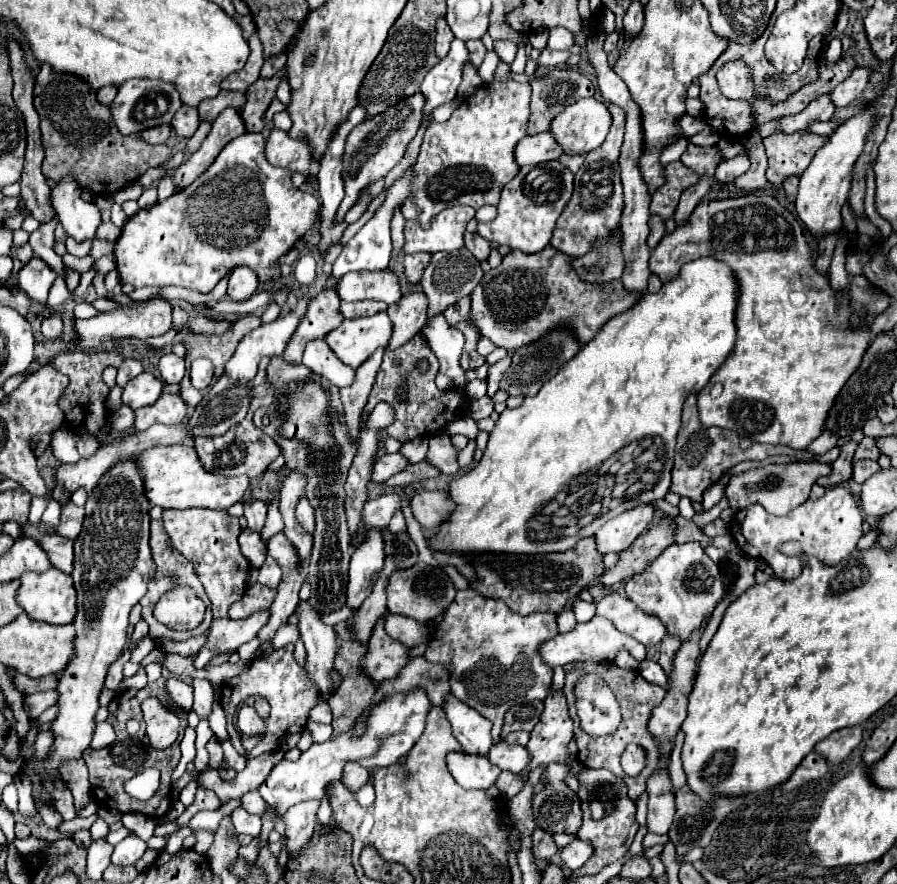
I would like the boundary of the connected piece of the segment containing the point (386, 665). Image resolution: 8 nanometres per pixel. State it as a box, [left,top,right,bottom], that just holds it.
[360,617,408,683]

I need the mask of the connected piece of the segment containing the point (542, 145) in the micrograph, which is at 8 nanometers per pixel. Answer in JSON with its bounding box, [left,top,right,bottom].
[514,131,562,167]

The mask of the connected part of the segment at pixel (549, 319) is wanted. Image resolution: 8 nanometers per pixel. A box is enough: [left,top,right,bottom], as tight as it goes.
[468,245,638,351]

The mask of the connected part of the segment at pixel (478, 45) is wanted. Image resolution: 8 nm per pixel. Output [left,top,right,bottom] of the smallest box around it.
[466,41,486,67]

